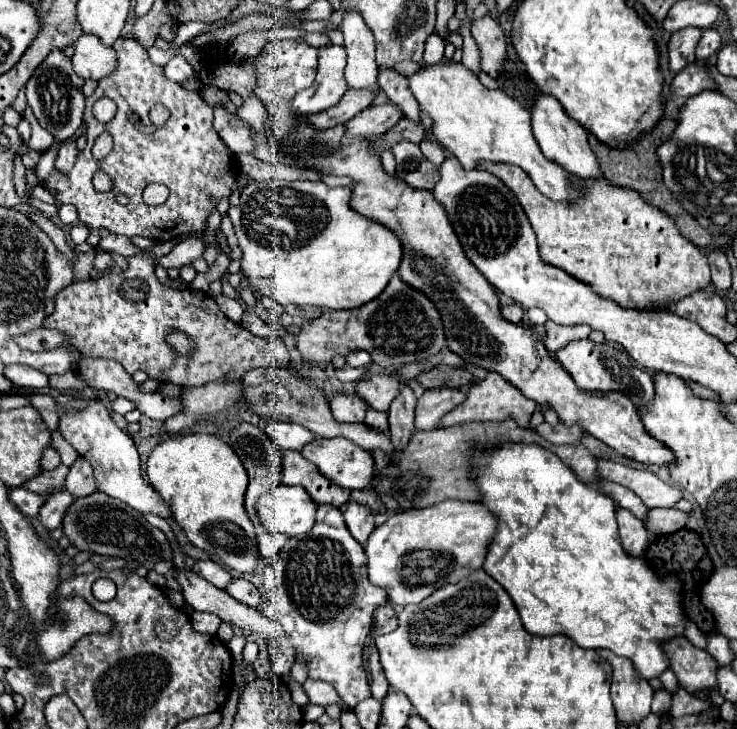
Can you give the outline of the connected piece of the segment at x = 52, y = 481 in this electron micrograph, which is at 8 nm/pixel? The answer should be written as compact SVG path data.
M58 465L54 471L42 471L36 477L28 479L22 487L32 491L32 493L46 493L46 491L54 491L54 487L64 487L64 479L66 479L66 465Z

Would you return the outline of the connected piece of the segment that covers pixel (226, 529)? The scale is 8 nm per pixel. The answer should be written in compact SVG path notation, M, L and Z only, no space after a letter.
M190 433L190 435L178 435L162 441L148 459L148 481L156 489L156 493L170 505L174 521L182 527L188 541L200 549L210 551L212 559L222 563L228 571L238 573L252 573L256 571L262 555L258 551L258 539L256 539L256 527L250 521L246 507L244 507L244 493L248 487L248 475L244 465L240 463L238 455L220 439L206 433Z

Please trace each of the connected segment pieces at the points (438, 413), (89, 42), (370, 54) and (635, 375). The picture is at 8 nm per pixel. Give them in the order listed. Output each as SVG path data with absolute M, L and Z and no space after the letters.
M428 389L418 399L416 405L416 429L432 431L440 427L440 421L446 413L458 407L464 401L464 393L458 389Z
M82 33L74 41L74 55L72 65L76 75L82 79L94 79L100 81L102 77L110 75L116 67L116 55L112 47L106 47L96 35Z
M350 11L350 15L344 17L342 21L342 33L344 33L344 47L348 51L348 65L346 65L346 81L348 81L348 87L350 89L368 89L372 93L380 93L380 85L378 85L378 65L374 61L374 35L370 35L370 29L366 27L366 23L362 23L362 17L360 15L354 15Z
M590 339L574 341L564 349L560 349L556 353L556 359L574 377L574 381L582 391L602 393L602 395L610 391L618 391L618 393L624 393L636 405L636 409L642 409L644 405L650 405L654 401L654 377L644 369L636 367L634 363L630 363L626 351L622 351L622 347L614 343L608 343L608 345L592 343Z

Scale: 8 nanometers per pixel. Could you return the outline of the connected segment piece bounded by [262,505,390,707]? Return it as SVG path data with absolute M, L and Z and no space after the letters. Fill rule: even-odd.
M318 505L316 523L310 535L290 537L290 541L280 551L278 559L266 567L266 591L268 591L268 605L262 611L262 615L270 621L278 621L284 627L292 643L294 657L296 659L302 657L302 661L308 667L308 679L326 681L334 685L334 689L340 693L340 697L348 707L356 707L360 701L368 699L370 685L368 685L368 675L364 671L362 649L372 629L374 609L378 605L390 603L390 597L382 587L374 587L366 579L364 549L350 535L344 523L344 515L338 507Z

